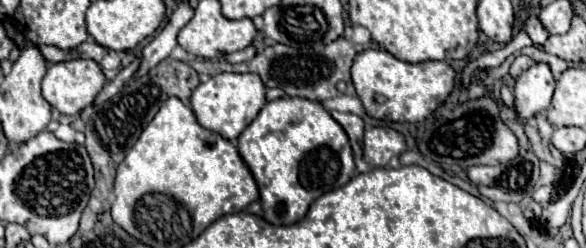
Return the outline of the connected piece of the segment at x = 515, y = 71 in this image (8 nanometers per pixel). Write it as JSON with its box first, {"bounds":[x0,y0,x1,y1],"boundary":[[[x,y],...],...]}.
{"bounds":[510,55,534,79],"boundary":[[[518,55],[518,57],[514,59],[514,63],[510,65],[510,75],[512,75],[514,79],[518,79],[520,73],[522,73],[524,69],[528,69],[532,63],[534,63],[534,61],[532,61],[530,57],[526,57],[526,55]]]}

